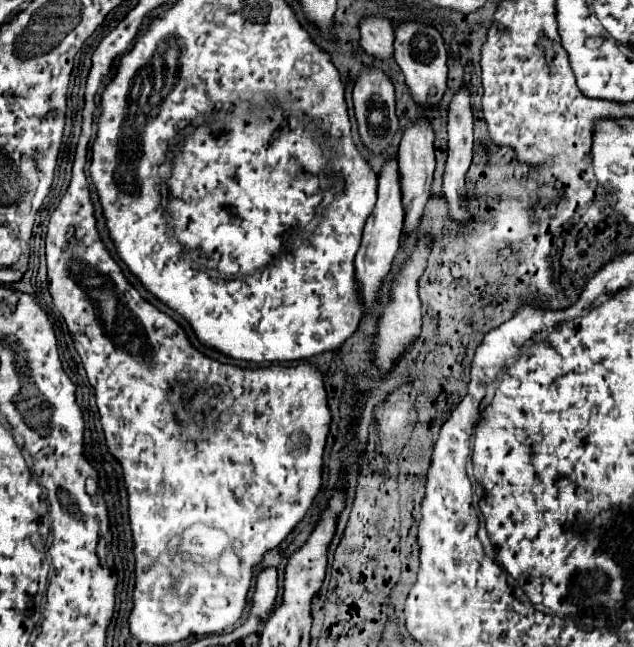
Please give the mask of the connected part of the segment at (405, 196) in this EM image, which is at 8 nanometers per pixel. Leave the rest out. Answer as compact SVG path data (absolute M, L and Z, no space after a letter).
M420 119L414 125L410 125L400 141L398 151L398 169L400 169L400 189L402 189L402 205L404 205L404 237L416 233L416 229L422 223L424 207L430 199L430 185L432 185L432 173L434 173L434 133L428 121Z

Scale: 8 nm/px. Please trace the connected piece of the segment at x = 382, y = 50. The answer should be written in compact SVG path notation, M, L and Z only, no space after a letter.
M364 17L360 21L360 33L360 45L370 57L386 61L394 55L394 29L386 17Z

